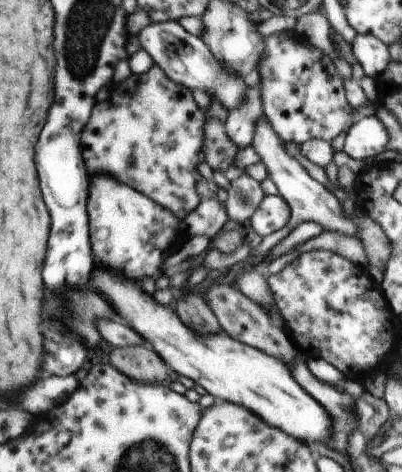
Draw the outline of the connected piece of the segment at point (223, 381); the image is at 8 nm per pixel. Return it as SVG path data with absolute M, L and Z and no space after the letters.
M96 270L96 278L92 280L92 286L96 290L100 290L112 302L112 306L116 306L116 312L128 320L128 326L132 326L132 330L136 334L140 334L147 345L154 349L164 362L180 376L190 378L195 384L202 386L206 392L216 396L218 400L222 398L226 402L234 402L238 406L244 406L246 410L250 410L258 418L262 418L266 424L282 430L288 436L294 436L296 440L304 442L306 446L312 446L312 444L328 445L328 442L332 440L334 430L332 430L332 420L330 420L326 408L320 406L304 390L304 387L300 386L300 383L288 370L288 366L280 358L272 358L265 352L260 352L256 348L232 338L223 330L216 334L206 334L206 336L196 334L180 320L170 305L154 302L154 296L144 294L142 288L136 288L130 280L118 278L116 274L112 274L108 270Z

